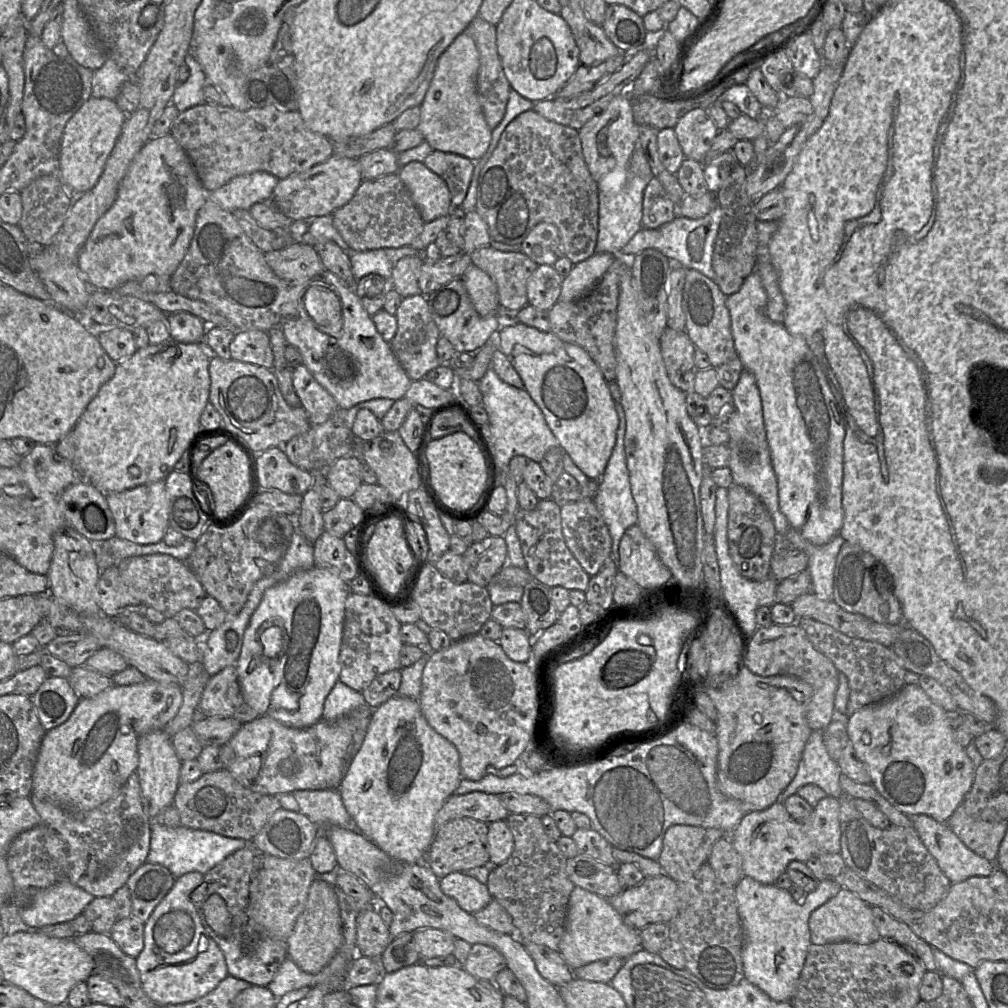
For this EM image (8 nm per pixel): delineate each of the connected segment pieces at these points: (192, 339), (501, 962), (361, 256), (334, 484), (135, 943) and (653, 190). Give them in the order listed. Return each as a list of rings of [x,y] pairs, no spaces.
[[[175,312],[167,314],[166,324],[174,341],[204,344],[208,325],[199,317],[188,312]]]
[[[473,944],[462,967],[477,979],[493,981],[496,974],[507,967],[504,956],[496,949]]]
[[[385,249],[349,251],[351,269],[356,281],[369,274],[377,274],[388,283],[392,280],[394,264],[388,259]]]
[[[354,455],[337,459],[326,471],[327,483],[340,498],[351,498],[362,484],[363,461]]]
[[[133,916],[118,919],[109,935],[125,954],[134,959],[143,950],[144,924]]]
[[[655,177],[645,188],[642,213],[642,228],[646,229],[656,229],[676,217],[676,205]]]

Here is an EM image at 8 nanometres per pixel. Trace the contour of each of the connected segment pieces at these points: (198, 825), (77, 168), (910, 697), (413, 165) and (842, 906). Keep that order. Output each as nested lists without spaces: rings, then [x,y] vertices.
[[[224,768],[203,773],[197,780],[180,783],[173,805],[183,827],[251,841],[281,808],[278,796],[253,792],[236,781]]]
[[[91,96],[68,120],[60,144],[59,176],[70,194],[81,195],[98,182],[125,119],[115,100]]]
[[[904,684],[902,689],[896,692],[893,696],[876,704],[865,706],[847,718],[848,737],[853,744],[857,757],[864,763],[871,777],[871,785],[873,785],[875,789],[899,811],[910,816],[911,818],[920,814],[925,814],[940,823],[946,823],[956,808],[963,803],[965,797],[972,788],[976,766],[967,755],[966,749],[958,744],[954,738],[952,719],[954,715],[955,714],[948,714],[940,706],[933,703],[924,690],[919,686],[919,684]]]
[[[413,161],[401,167],[398,176],[408,189],[424,223],[429,223],[452,210],[446,182],[424,163]]]
[[[844,887],[837,895],[811,913],[809,929],[811,942],[815,945],[838,941],[849,941],[866,945],[881,938],[874,925],[872,906]]]

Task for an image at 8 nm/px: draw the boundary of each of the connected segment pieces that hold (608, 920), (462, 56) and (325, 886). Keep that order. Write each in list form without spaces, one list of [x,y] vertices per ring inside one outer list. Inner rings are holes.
[[[579,886],[574,887],[569,899],[565,931],[558,949],[572,970],[610,957],[625,960],[639,949],[640,930],[625,924],[608,899]]]
[[[463,31],[439,57],[433,78],[420,105],[420,123],[416,129],[433,148],[454,153],[472,161],[487,151],[492,138],[476,91],[480,55],[472,37]]]
[[[317,877],[310,886],[305,909],[287,938],[288,957],[303,971],[316,974],[334,958],[342,942],[342,922],[334,886]]]

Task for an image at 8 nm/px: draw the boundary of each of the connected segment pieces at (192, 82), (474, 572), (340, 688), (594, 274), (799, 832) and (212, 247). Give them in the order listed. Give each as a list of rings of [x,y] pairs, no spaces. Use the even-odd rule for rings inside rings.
[[[187,53],[184,62],[190,69],[190,75],[185,82],[178,83],[170,102],[179,112],[205,103],[203,87],[209,83],[201,65],[192,54]]]
[[[489,535],[484,540],[469,545],[462,557],[467,581],[487,587],[508,562],[505,539],[503,536]]]
[[[340,680],[335,683],[325,699],[322,720],[335,721],[344,715],[356,719],[349,760],[363,743],[373,710],[366,704],[361,692],[355,691]]]
[[[595,252],[586,260],[574,264],[568,276],[562,280],[559,300],[572,302],[586,295],[603,277],[616,256],[619,255]]]
[[[827,795],[814,807],[805,822],[797,822],[782,802],[766,809],[749,812],[741,819],[729,839],[741,856],[743,874],[756,881],[772,885],[794,860],[806,863],[823,853],[841,852],[840,798]]]
[[[207,198],[196,216],[194,234],[189,249],[183,260],[170,277],[170,290],[193,300],[200,300],[226,317],[236,331],[261,330],[269,332],[273,327],[282,324],[281,306],[284,303],[299,299],[303,288],[307,291],[313,287],[328,287],[338,298],[335,288],[320,277],[313,278],[304,284],[291,284],[279,278],[268,266],[265,253],[261,251],[245,234],[231,212],[220,208]]]

